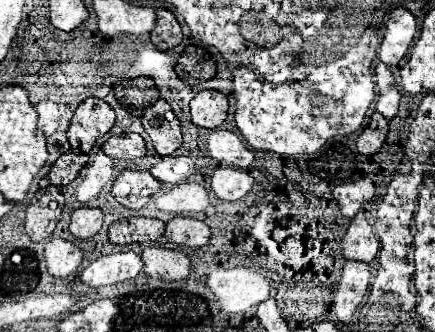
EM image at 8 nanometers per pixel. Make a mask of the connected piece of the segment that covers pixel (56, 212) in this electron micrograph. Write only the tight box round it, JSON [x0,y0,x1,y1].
[25,186,63,242]

